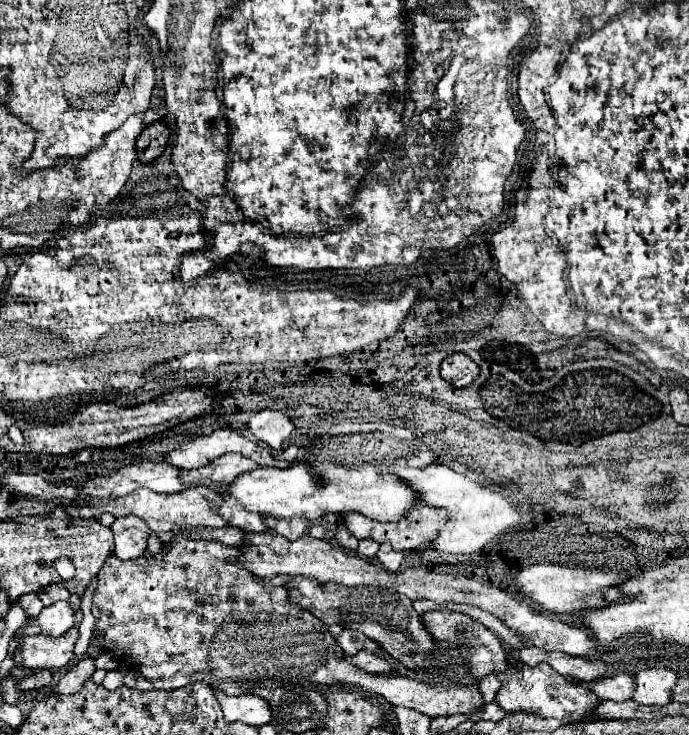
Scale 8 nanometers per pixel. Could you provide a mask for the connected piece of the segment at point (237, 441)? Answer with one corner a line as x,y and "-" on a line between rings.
229,428
215,430
209,436
197,436
197,438
185,440
177,448
169,450
163,456
163,460
181,470
193,470
193,468
201,468
201,466
213,462
221,454
229,454
229,452
239,452
239,454
251,458
253,462
257,462
259,466
277,466
277,468
291,466
289,462
275,460
267,452
267,448
251,442
237,430
229,430

